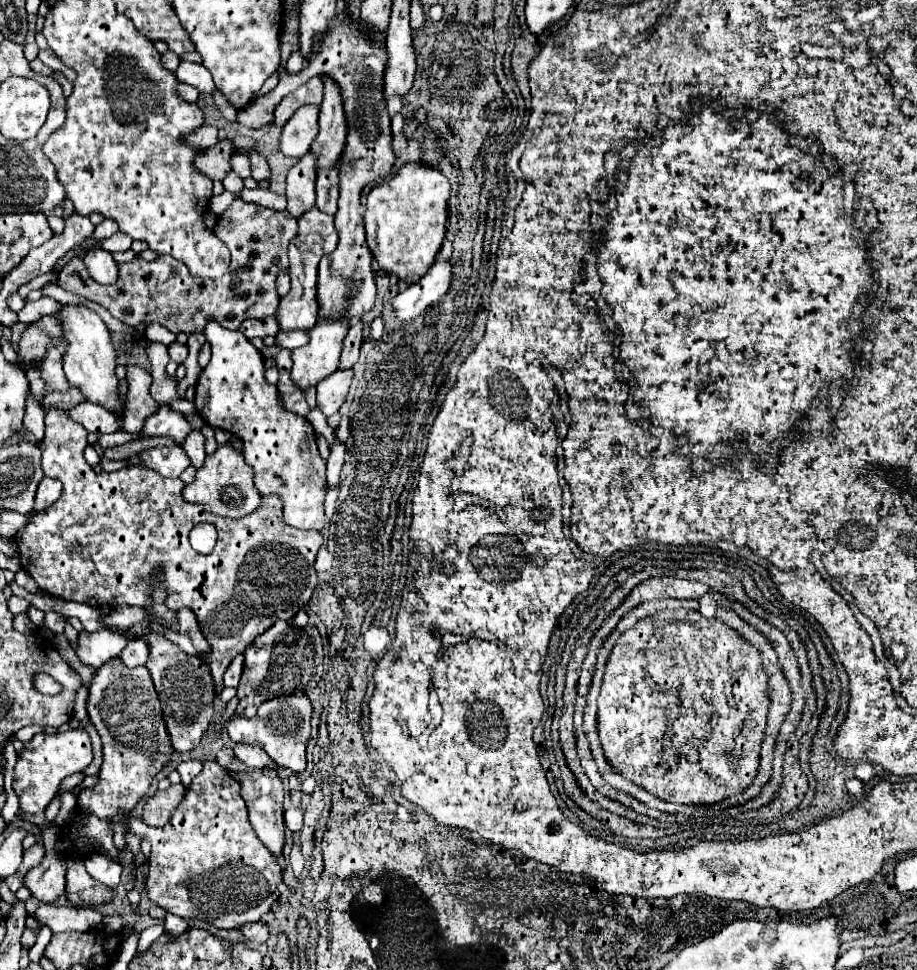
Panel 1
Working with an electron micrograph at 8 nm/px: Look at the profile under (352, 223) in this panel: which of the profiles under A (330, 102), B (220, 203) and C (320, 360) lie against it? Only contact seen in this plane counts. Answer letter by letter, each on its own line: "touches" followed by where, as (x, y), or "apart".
A: touches (343, 112)
B: apart
C: touches (336, 318)

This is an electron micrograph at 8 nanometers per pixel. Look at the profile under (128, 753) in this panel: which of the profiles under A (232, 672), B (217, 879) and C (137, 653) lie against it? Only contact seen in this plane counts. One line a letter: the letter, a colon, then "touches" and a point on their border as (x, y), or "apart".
A: apart
B: touches (122, 811)
C: touches (127, 665)

